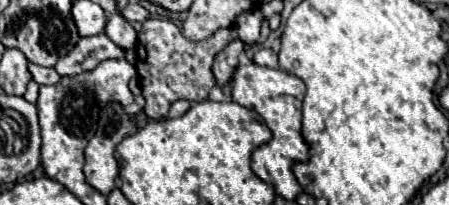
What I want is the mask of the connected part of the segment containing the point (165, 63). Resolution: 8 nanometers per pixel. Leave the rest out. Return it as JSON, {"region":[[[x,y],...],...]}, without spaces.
{"region":[[[147,19],[139,31],[137,41],[137,73],[141,81],[141,91],[145,97],[145,115],[149,119],[167,119],[169,107],[173,101],[189,99],[189,101],[205,101],[209,89],[215,85],[215,77],[211,71],[211,63],[215,55],[229,43],[237,39],[235,29],[219,29],[205,41],[193,43],[187,41],[179,27],[165,19]]]}

